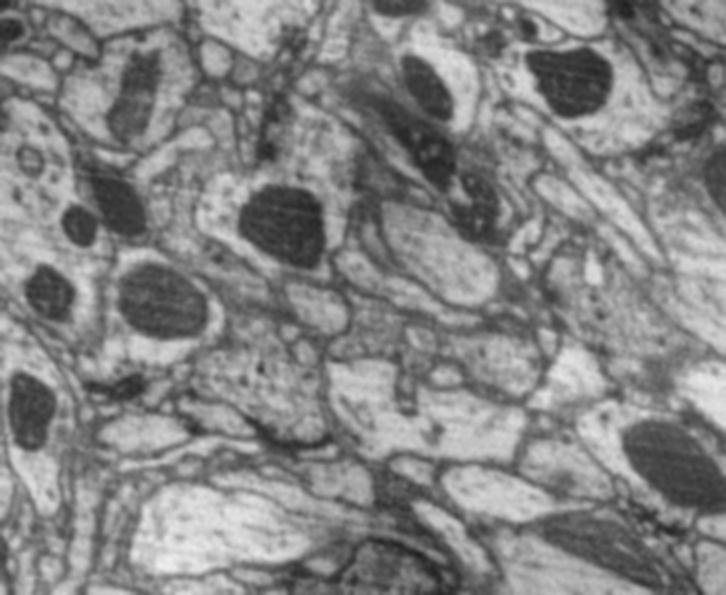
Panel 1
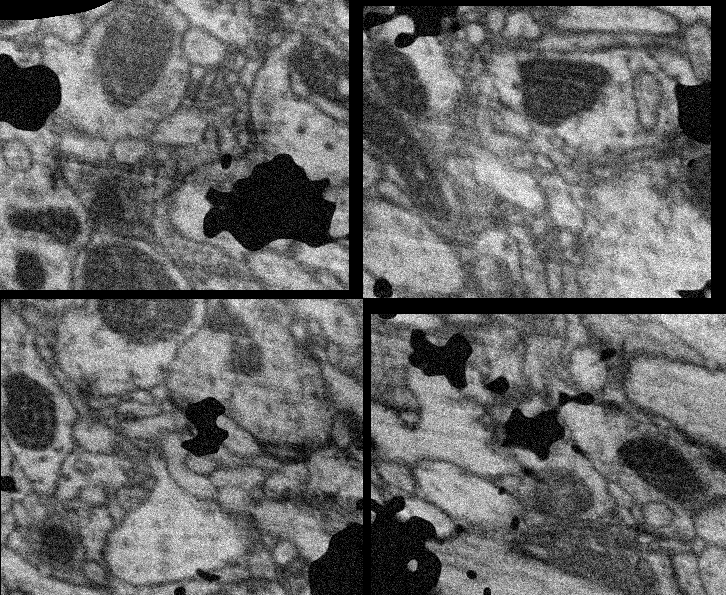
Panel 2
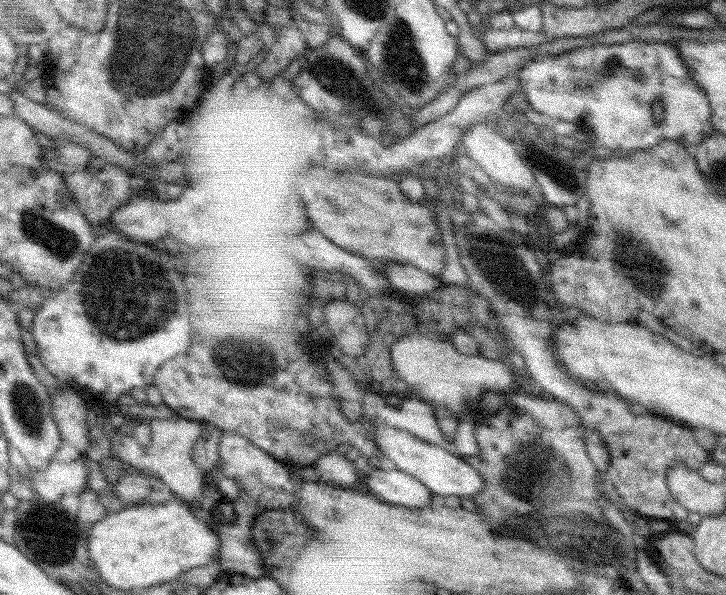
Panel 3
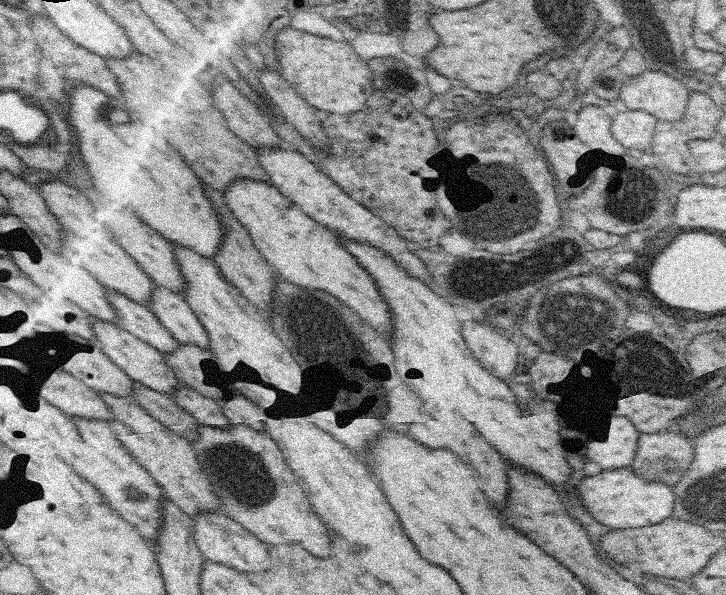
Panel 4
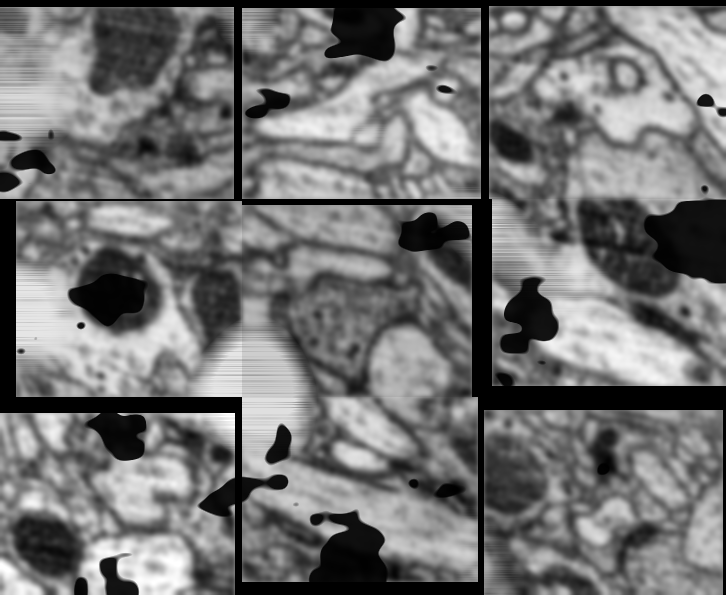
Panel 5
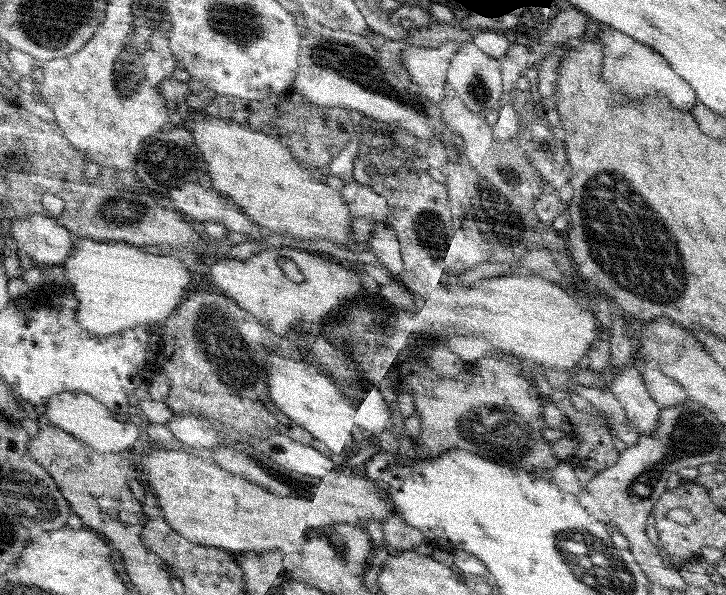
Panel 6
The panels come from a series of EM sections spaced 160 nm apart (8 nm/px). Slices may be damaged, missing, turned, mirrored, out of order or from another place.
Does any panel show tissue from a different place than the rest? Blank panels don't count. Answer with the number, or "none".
4

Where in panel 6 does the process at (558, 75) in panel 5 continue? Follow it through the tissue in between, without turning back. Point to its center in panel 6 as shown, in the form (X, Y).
(638, 70)

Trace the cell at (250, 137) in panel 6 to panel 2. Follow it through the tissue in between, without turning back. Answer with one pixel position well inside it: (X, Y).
(401, 249)

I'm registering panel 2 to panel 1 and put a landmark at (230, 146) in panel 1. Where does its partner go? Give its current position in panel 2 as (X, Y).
(216, 138)

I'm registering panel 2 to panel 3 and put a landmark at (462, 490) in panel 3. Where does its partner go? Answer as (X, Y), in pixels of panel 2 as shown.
(470, 506)

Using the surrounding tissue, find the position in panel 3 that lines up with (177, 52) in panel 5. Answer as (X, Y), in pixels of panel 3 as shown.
(198, 51)

